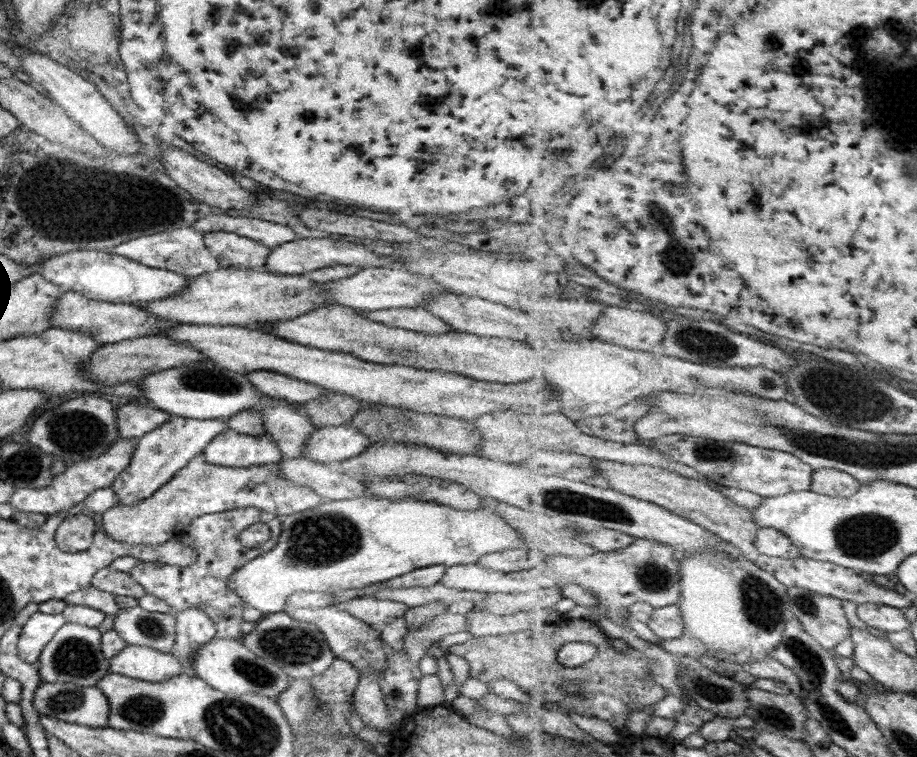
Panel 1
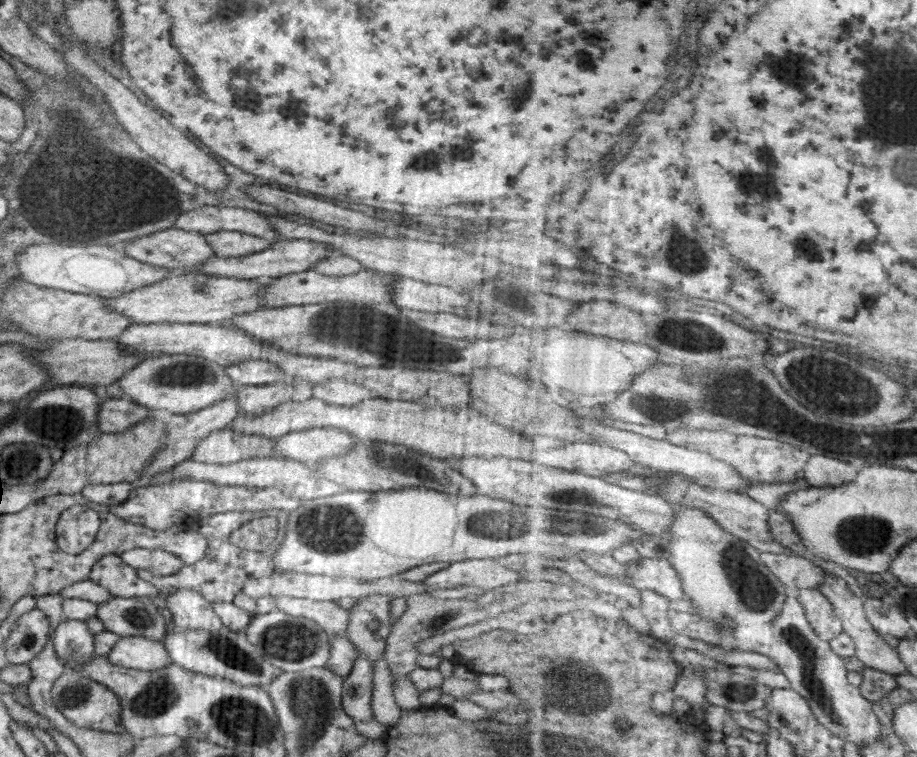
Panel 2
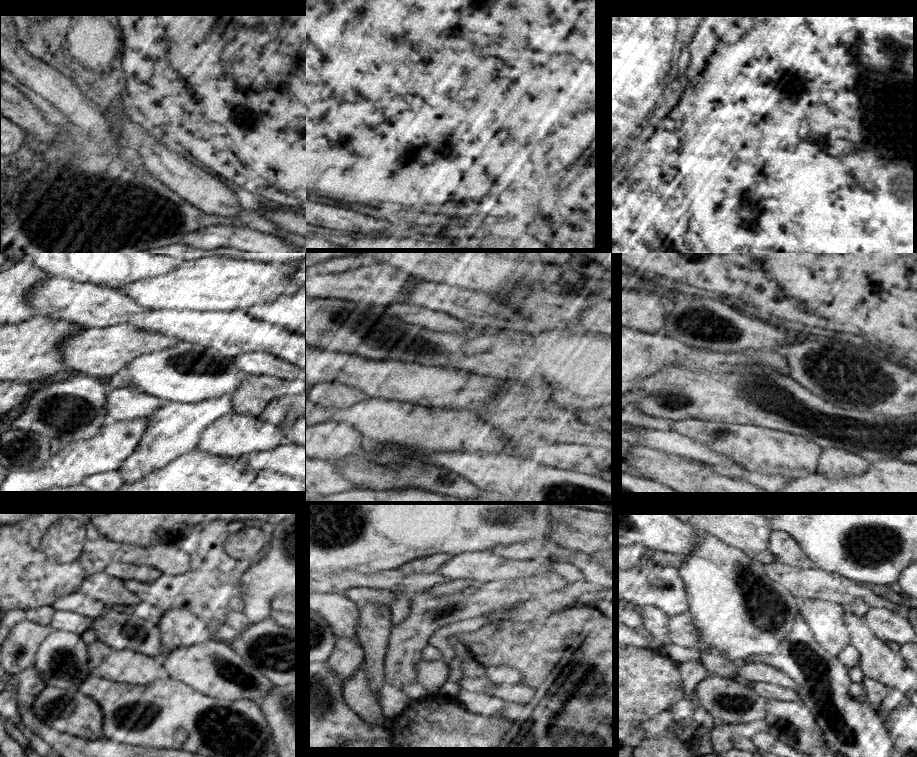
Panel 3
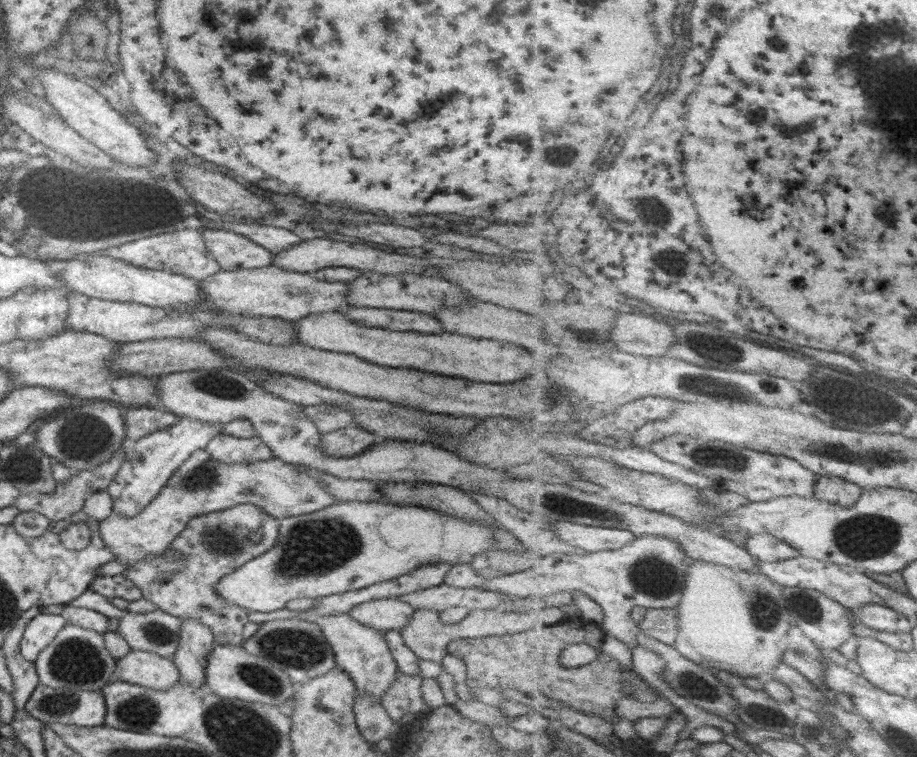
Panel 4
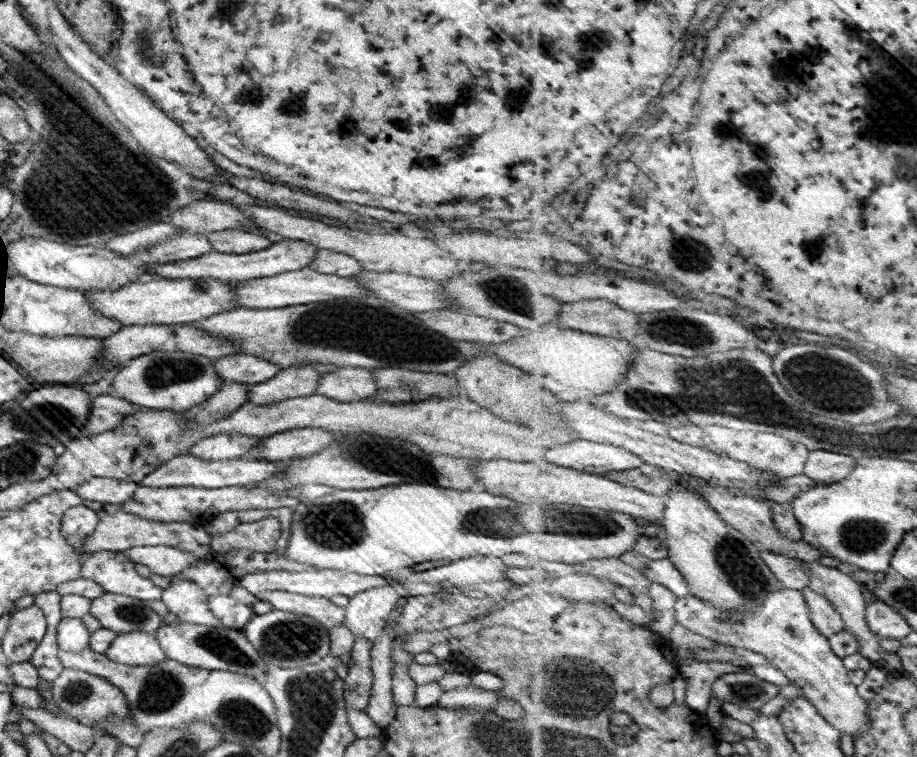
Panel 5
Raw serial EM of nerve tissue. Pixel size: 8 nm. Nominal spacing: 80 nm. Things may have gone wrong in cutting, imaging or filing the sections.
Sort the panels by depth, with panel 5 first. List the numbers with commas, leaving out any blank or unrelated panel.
5, 2, 3, 1, 4

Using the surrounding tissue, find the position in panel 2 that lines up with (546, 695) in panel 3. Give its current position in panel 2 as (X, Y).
(542, 706)

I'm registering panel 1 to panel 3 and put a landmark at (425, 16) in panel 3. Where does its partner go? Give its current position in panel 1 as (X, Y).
(441, 21)

